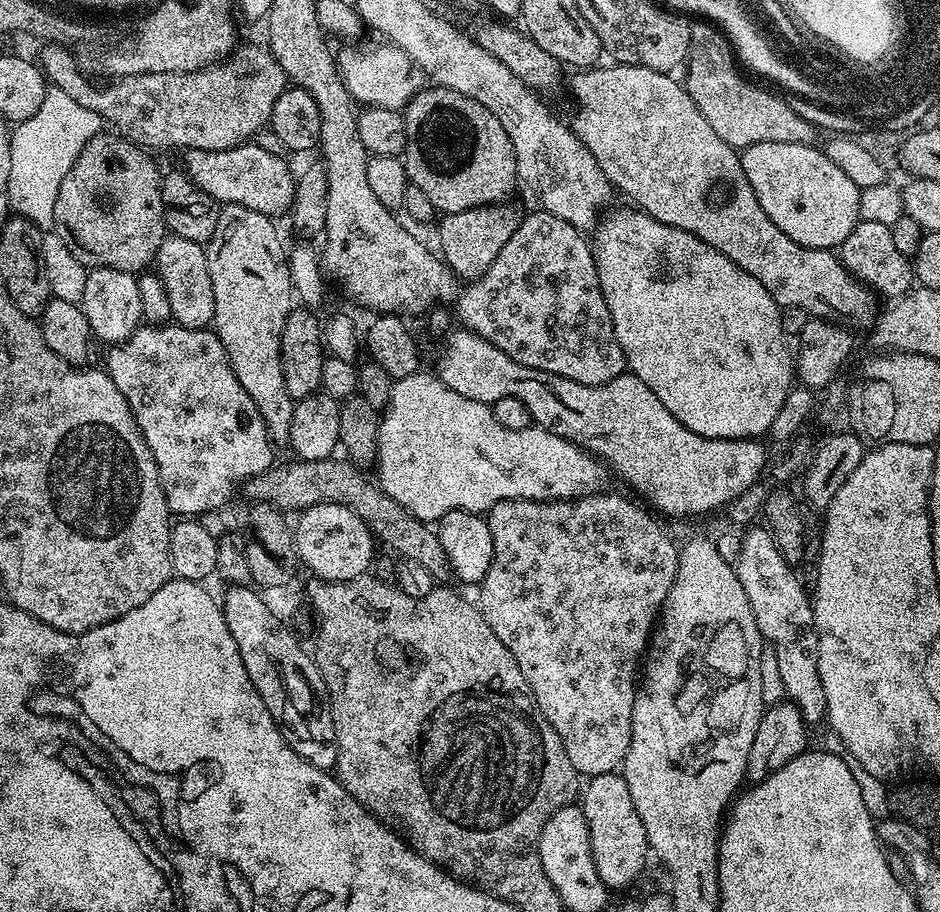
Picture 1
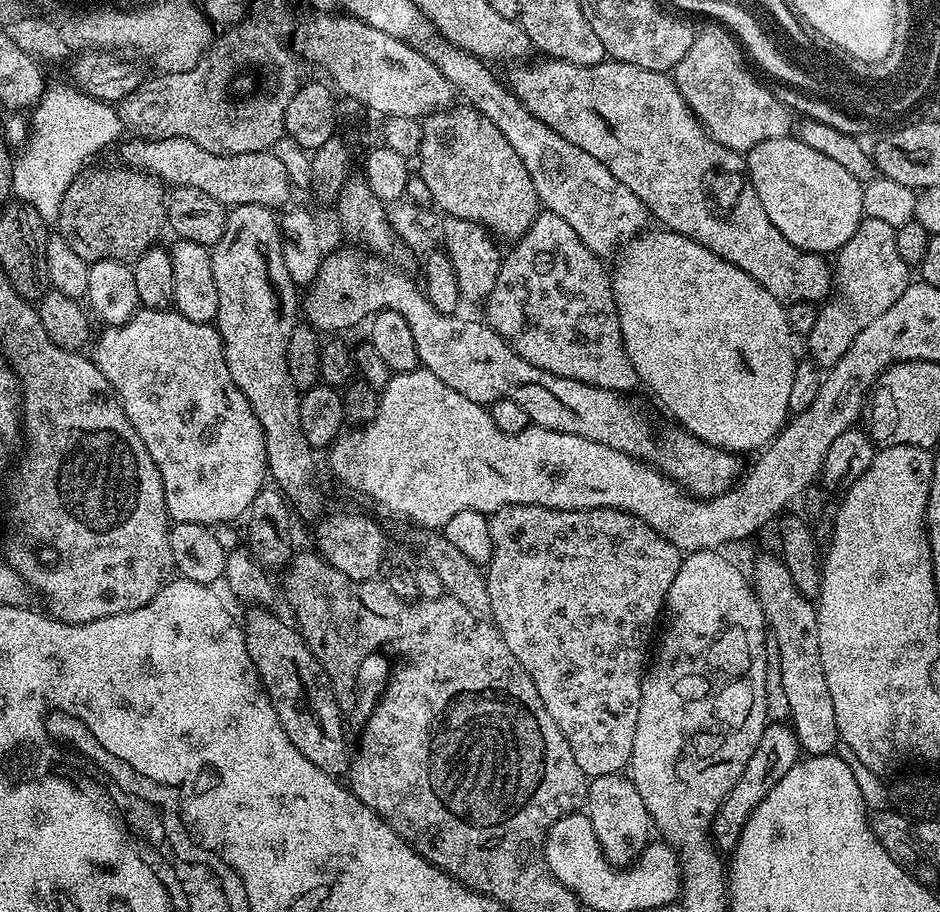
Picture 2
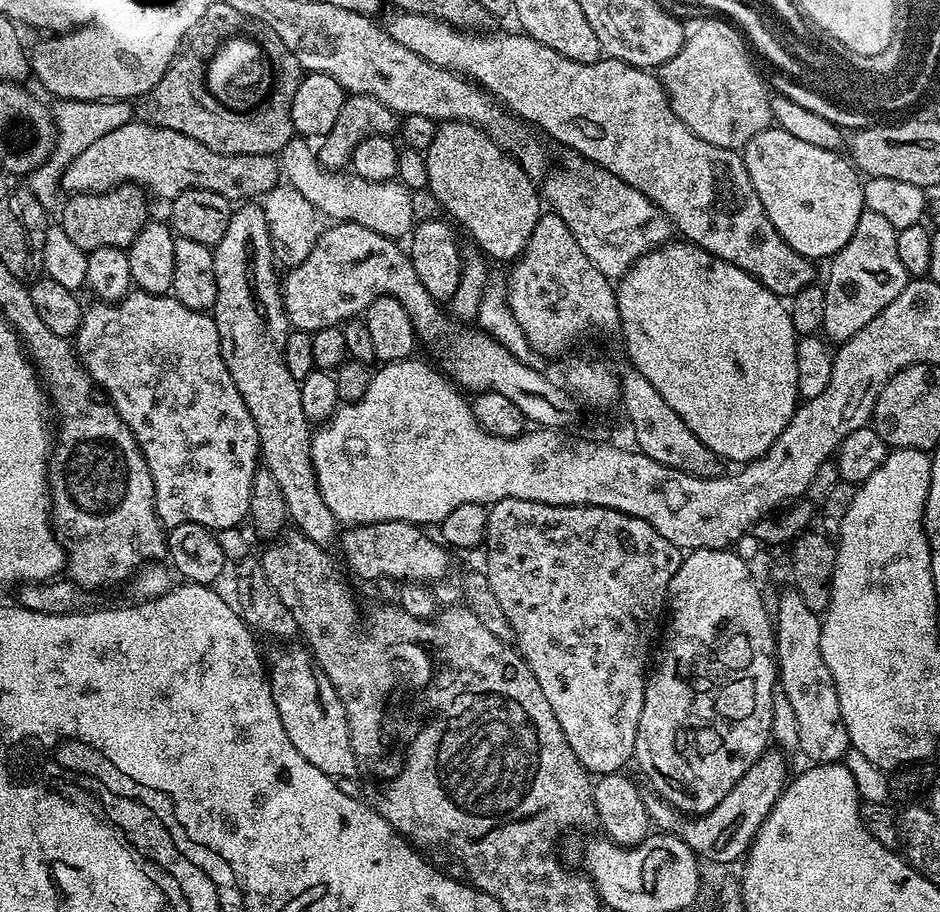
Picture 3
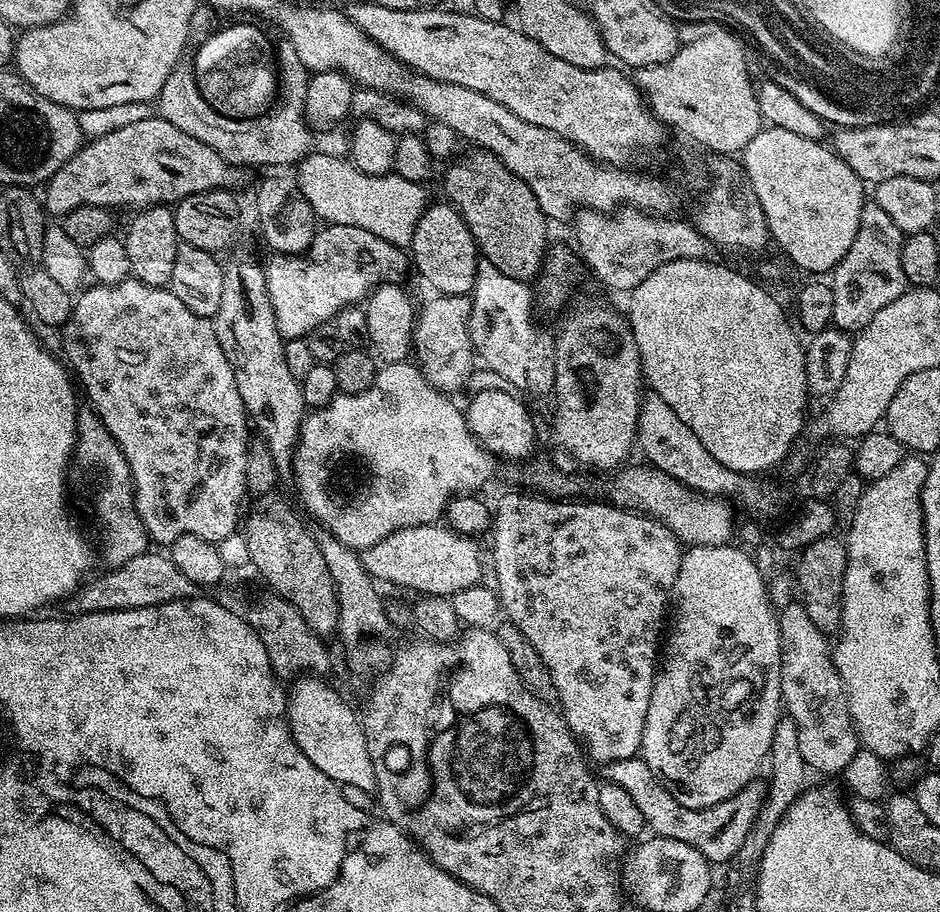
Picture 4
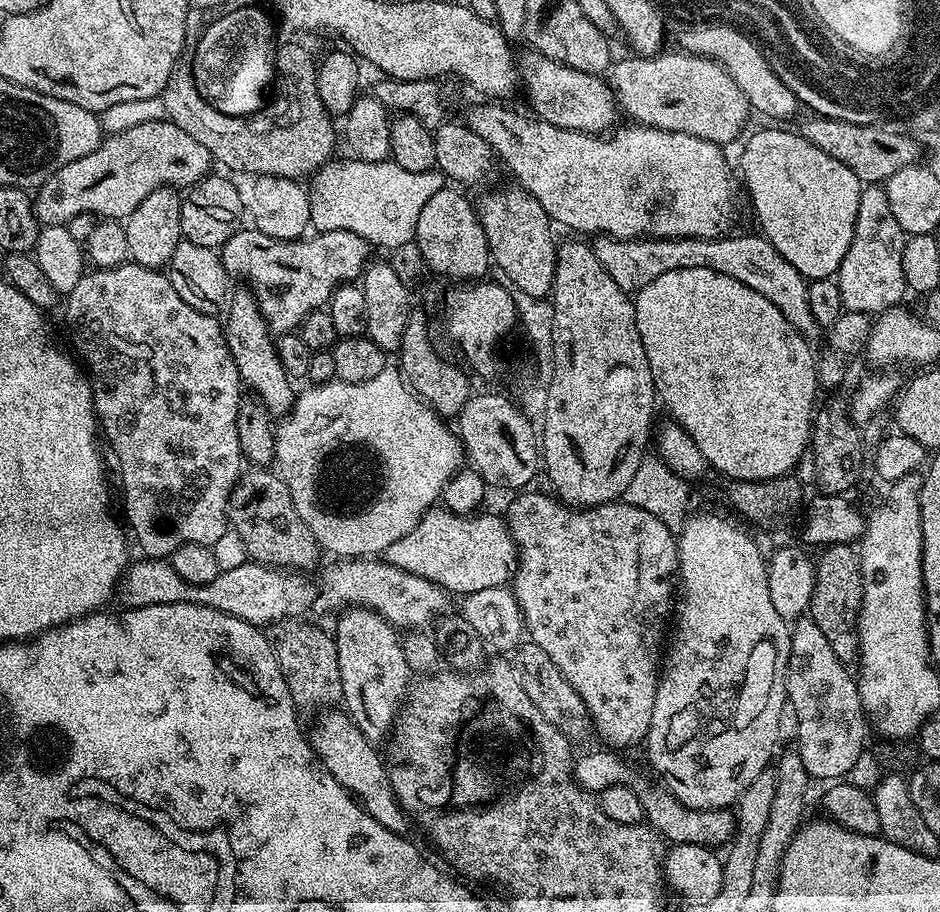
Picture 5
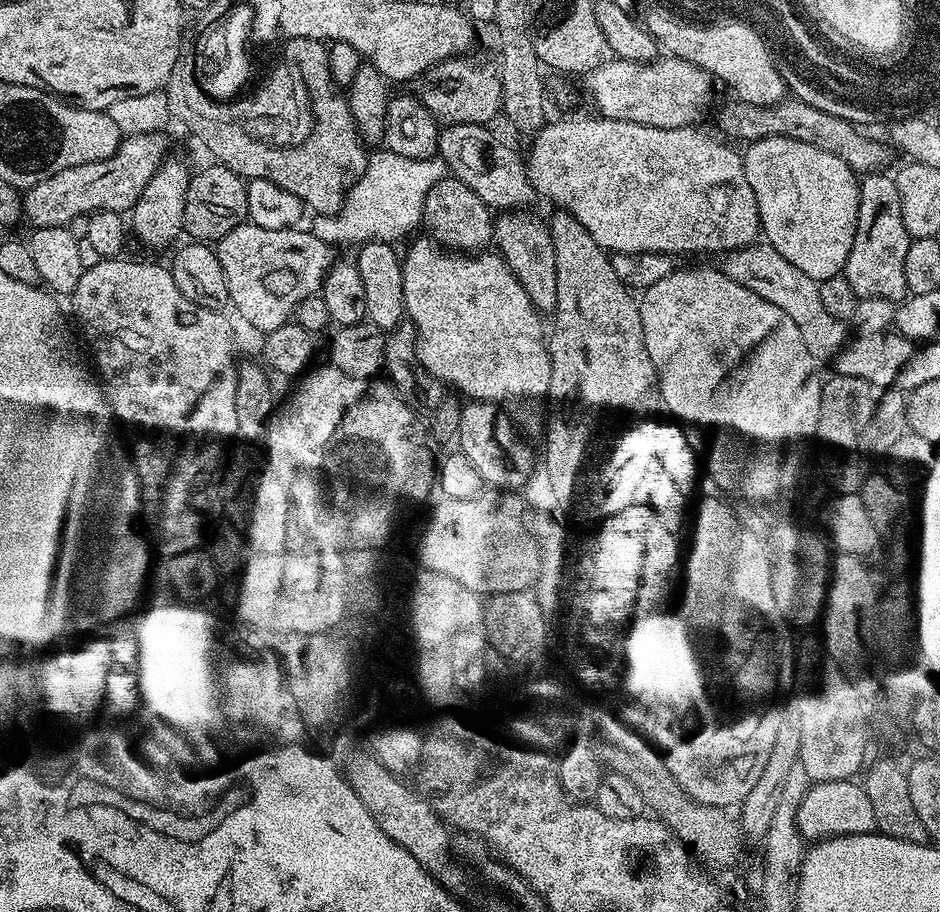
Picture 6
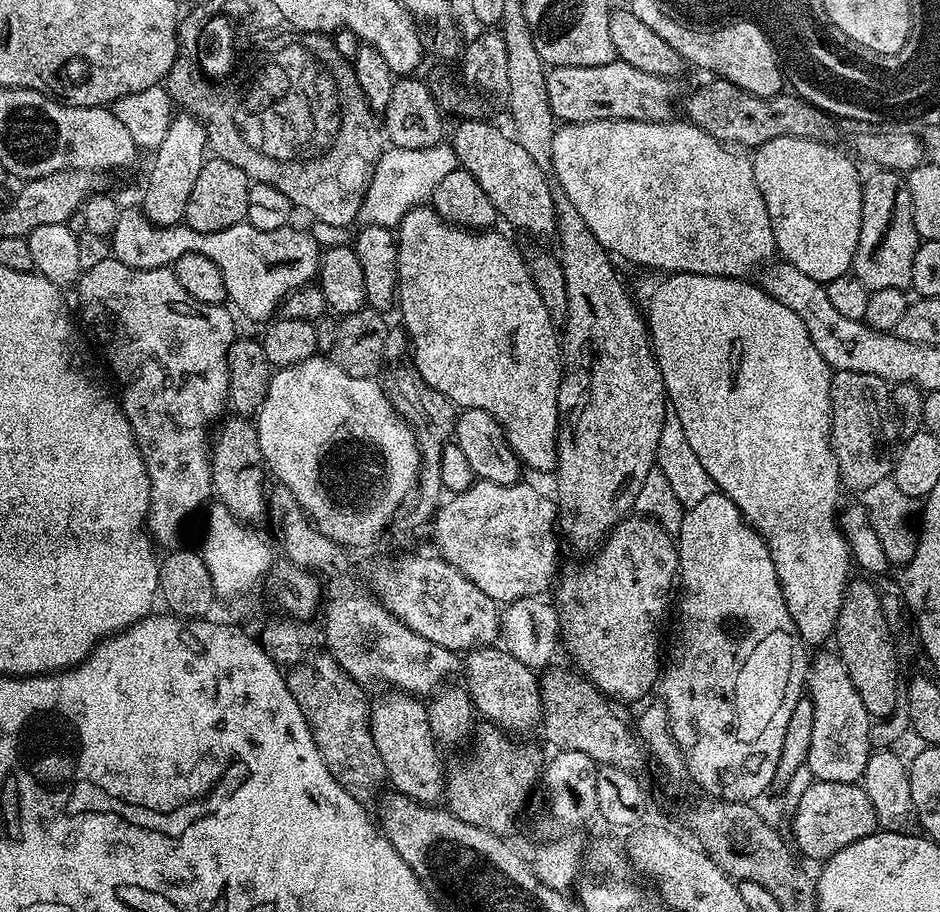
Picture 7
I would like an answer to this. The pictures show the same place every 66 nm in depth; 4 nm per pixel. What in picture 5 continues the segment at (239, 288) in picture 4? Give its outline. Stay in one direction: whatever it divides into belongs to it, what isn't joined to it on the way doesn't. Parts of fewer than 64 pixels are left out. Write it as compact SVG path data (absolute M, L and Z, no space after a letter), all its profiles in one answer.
M243 291L231 293L226 315L222 320L224 337L243 387L254 394L257 400L261 400L273 417L283 418L288 415L294 403L294 384L286 370L282 370L282 362L276 353L276 340L273 333L268 331L268 323L264 320L260 307L253 300L251 291Z

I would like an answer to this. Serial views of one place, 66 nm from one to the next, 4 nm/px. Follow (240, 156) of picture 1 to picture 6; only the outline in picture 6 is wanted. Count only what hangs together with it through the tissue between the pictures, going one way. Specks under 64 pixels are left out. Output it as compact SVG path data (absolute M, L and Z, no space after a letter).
M164 132L124 136L118 150L114 150L110 158L85 162L66 170L58 170L58 174L50 174L50 178L38 182L23 193L23 219L29 220L33 229L50 226L63 228L72 218L84 213L127 213L138 202L142 190L146 190L146 182L150 182L152 175L169 155L166 137Z

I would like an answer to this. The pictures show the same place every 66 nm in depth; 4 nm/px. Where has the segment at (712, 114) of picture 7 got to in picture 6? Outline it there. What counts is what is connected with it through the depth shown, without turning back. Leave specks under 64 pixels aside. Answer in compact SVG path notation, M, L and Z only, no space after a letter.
M785 98L770 106L754 106L738 99L733 99L731 103L722 105L720 113L716 116L721 130L725 132L723 133L725 137L733 136L736 140L744 140L743 142L771 136L794 138L810 146L818 146L818 150L826 150L826 154L834 154L834 158L842 158L842 162L846 162L857 174L875 173L883 169L880 167L888 160L890 148L884 140L885 145L882 141L867 136L864 133L867 131L857 130L852 122L835 117L834 114L820 110L809 102L797 98Z

